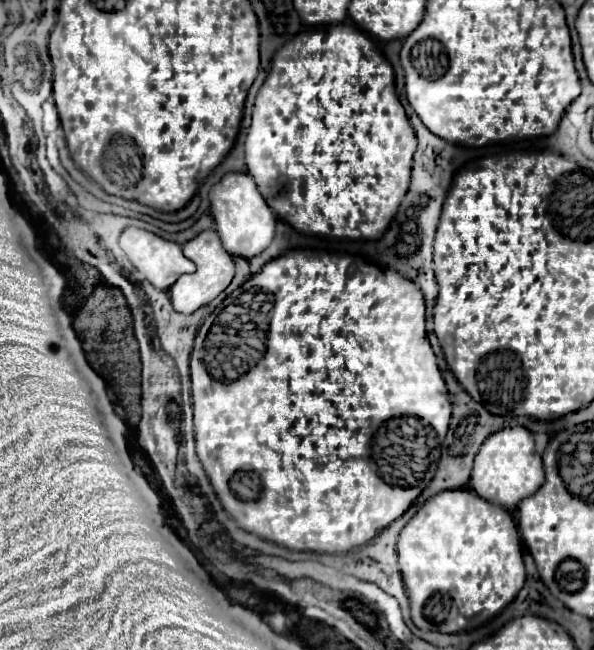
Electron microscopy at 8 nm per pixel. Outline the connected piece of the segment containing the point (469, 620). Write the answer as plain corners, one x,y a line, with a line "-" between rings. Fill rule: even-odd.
469,489
441,491
435,497
427,499
425,505
415,513
415,517
403,527
396,544
397,563
401,567
405,591
411,605
411,619
423,631
441,631
441,633
459,633
479,628
491,618
497,616
505,605
509,605
525,583
525,565
521,557
519,533
509,511
501,505
489,503
475,495
-
435,595
447,595
457,611
441,607
441,613
427,611
427,603

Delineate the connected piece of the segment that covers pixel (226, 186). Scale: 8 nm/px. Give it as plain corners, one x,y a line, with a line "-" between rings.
225,173
219,183
215,183
209,191
211,201
211,215
215,219
217,233
227,253
251,259
259,255
275,237
275,223
277,217
271,207
265,203
263,195
257,191
253,177
247,173

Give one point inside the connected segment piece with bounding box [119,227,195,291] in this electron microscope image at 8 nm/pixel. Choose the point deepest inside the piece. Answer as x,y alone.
162,262

